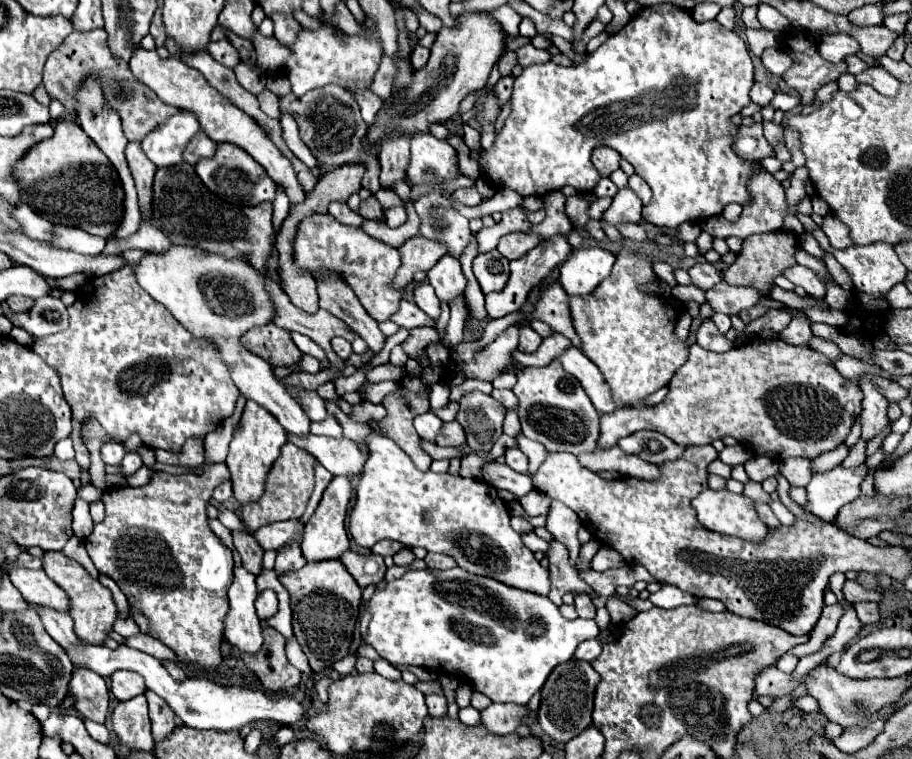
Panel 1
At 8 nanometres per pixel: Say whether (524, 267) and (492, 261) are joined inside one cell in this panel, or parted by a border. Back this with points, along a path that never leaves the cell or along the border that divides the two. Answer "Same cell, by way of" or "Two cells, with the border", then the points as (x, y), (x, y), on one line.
Two cells, with the border (485, 295), (501, 291), (507, 285), (507, 282), (510, 278), (510, 261)

